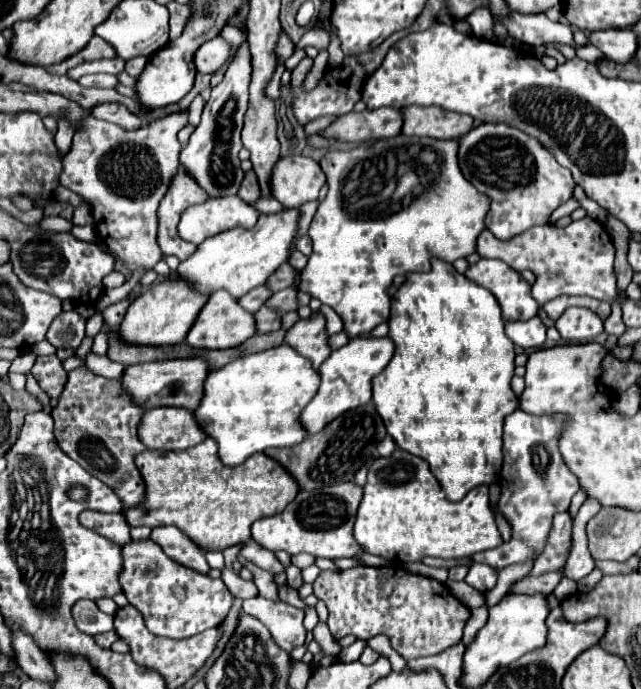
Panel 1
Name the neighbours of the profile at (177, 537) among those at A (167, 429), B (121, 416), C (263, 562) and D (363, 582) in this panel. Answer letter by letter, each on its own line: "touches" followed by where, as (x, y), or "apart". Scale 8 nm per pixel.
A: apart
B: apart
C: apart
D: apart

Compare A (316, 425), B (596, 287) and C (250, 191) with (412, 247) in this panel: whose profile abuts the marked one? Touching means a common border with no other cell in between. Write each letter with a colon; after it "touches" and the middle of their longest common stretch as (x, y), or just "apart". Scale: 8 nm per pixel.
A: touches (359, 336)
B: touches (477, 238)
C: apart

